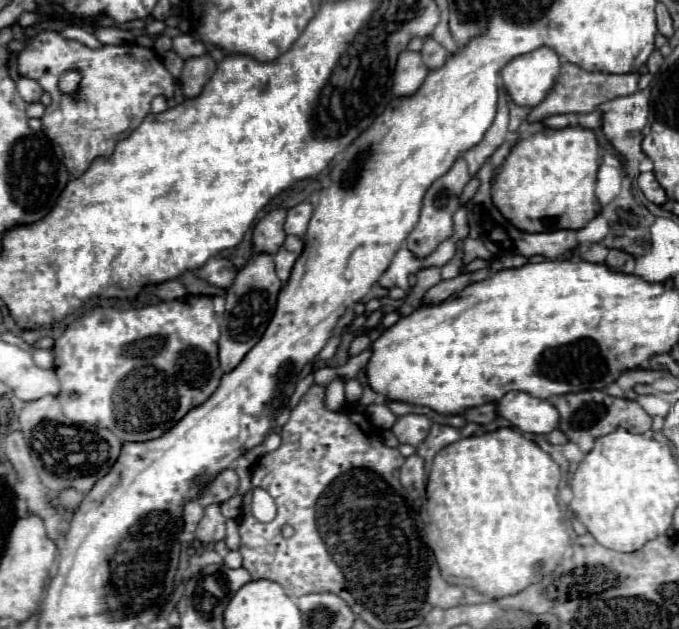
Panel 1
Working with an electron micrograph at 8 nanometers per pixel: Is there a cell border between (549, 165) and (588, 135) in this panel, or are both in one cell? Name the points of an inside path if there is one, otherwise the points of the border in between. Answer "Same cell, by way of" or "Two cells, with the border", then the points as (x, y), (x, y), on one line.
Same cell, by way of (562, 166)

